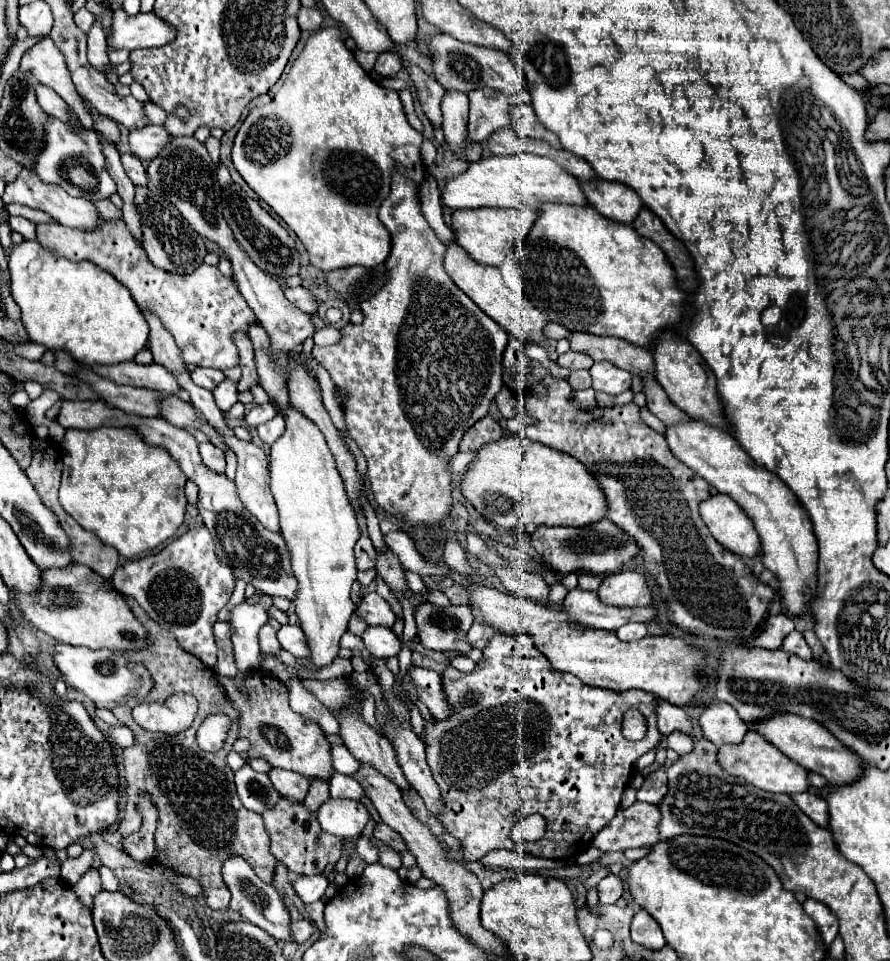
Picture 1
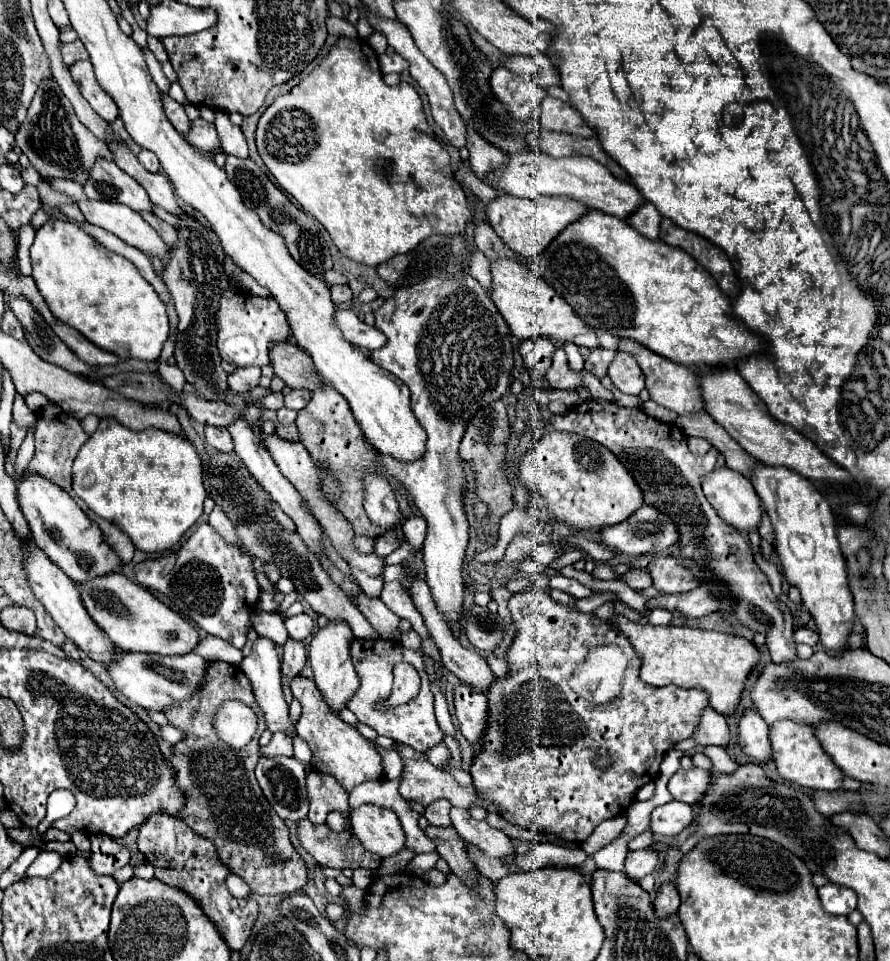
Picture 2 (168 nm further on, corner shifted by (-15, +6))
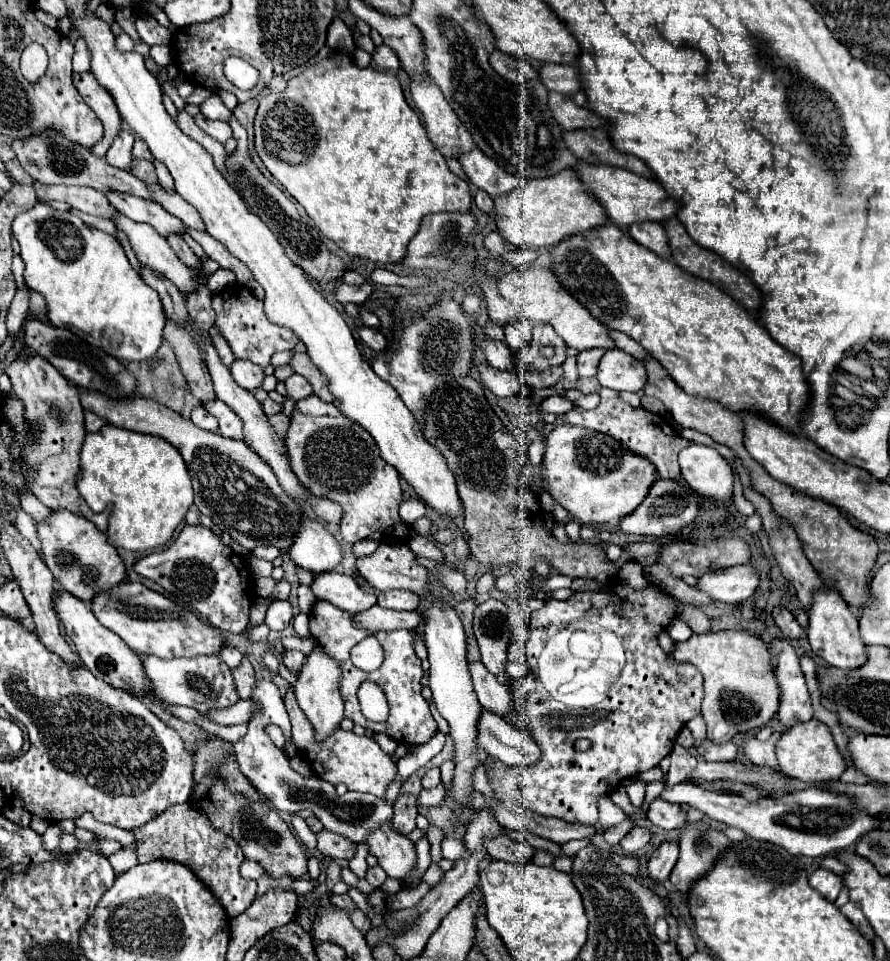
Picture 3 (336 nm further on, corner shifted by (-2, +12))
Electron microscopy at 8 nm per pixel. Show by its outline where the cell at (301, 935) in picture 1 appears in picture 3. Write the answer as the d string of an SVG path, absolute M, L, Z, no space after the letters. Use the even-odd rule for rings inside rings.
M328 894L328 904L336 906L336 908L346 908L346 910L352 910L356 908L352 898L348 894Z

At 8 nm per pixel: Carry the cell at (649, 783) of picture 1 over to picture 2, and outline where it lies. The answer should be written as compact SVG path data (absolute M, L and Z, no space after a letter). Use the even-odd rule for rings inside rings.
M681 768L669 780L671 796L687 804L697 804L697 800L703 800L709 786L711 786L711 774L701 768L693 768L693 770Z

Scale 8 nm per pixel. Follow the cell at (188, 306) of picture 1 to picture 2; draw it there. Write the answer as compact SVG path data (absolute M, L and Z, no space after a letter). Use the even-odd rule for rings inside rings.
M227 290L221 296L221 308L217 312L217 348L225 362L233 366L267 366L271 344L289 338L289 324L283 318L279 304L273 298L259 298L247 292Z

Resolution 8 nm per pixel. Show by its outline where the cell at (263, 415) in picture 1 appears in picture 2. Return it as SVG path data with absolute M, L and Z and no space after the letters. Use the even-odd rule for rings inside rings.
M299 388L299 390L291 390L287 396L285 396L285 406L287 408L293 408L293 410L301 410L305 408L305 404L311 400L311 390L305 390L305 388Z

